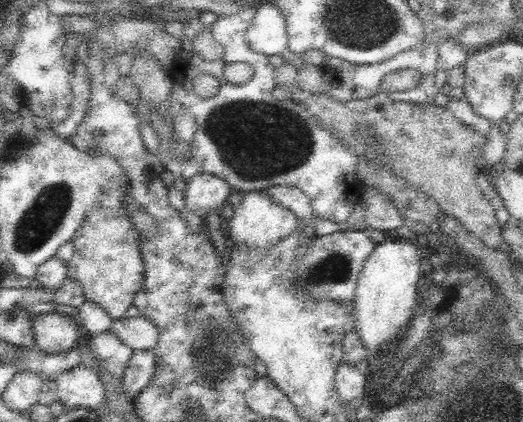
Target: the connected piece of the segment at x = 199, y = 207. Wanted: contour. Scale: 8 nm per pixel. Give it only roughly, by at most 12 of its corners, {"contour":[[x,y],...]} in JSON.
{"contour":[[208,173],[188,180],[184,208],[204,219],[231,192]]}

